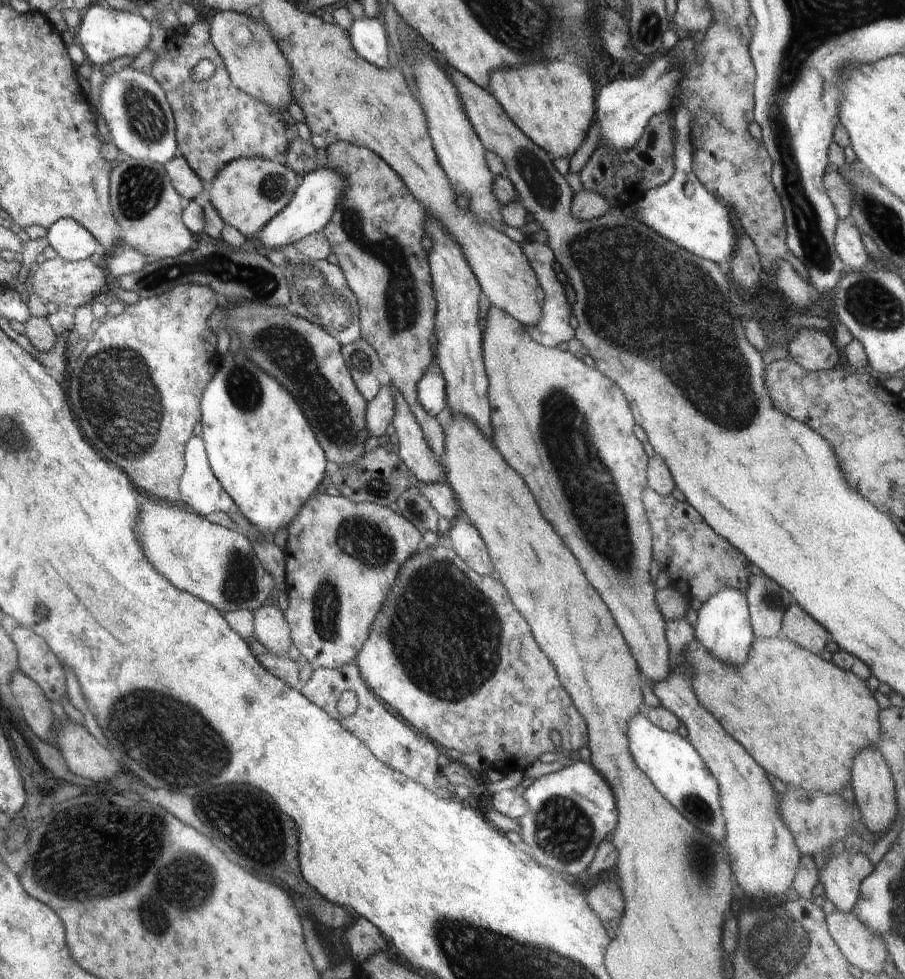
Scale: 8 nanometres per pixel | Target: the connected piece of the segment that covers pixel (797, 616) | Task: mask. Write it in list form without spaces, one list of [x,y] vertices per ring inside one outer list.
[[[789,604],[781,622],[781,636],[798,646],[820,654],[824,650],[828,634],[818,626],[798,604]]]

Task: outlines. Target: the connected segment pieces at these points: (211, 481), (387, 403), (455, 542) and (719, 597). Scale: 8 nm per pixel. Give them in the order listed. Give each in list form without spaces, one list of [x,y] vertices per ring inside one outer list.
[[[192,438],[184,450],[184,474],[180,476],[182,505],[200,516],[224,512],[232,516],[238,508],[224,492],[222,484],[210,469],[204,444],[200,438]]]
[[[387,383],[378,391],[378,394],[367,402],[366,422],[370,436],[382,436],[390,426],[395,413],[393,392]]]
[[[463,517],[453,521],[450,537],[445,541],[460,555],[464,562],[478,574],[490,575],[493,562],[486,543],[475,527]]]
[[[724,589],[702,603],[699,612],[692,614],[695,628],[695,640],[721,663],[725,665],[744,664],[748,650],[756,636],[751,627],[749,608],[744,593],[736,589]]]

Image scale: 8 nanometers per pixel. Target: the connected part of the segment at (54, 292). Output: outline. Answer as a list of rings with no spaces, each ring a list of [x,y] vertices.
[[[59,255],[52,260],[45,260],[34,272],[30,280],[30,292],[36,294],[45,303],[64,304],[79,307],[85,304],[93,305],[99,300],[106,288],[109,288],[110,279],[106,265],[94,264],[90,260],[68,261]]]

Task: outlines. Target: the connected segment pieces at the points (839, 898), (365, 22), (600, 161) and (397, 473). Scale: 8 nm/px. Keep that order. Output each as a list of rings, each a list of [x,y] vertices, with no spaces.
[[[865,848],[857,852],[845,849],[838,854],[830,853],[825,860],[824,868],[819,870],[819,881],[825,889],[824,896],[834,904],[838,911],[850,912],[858,902],[862,879],[870,875],[875,868],[870,864],[867,854],[868,850]]]
[[[367,15],[354,17],[350,28],[348,28],[348,34],[350,34],[350,40],[352,40],[353,52],[356,52],[357,56],[368,61],[371,65],[377,66],[379,69],[390,67],[388,63],[388,38],[381,18]]]
[[[660,113],[648,122],[644,134],[631,149],[622,152],[613,151],[610,147],[594,149],[588,162],[579,172],[583,188],[603,196],[614,207],[612,212],[616,212],[633,202],[638,203],[648,189],[666,184],[675,171],[675,142],[672,140],[673,131],[670,129],[672,126],[671,113]]]
[[[384,447],[368,451],[358,463],[352,466],[336,466],[329,464],[326,467],[326,485],[337,488],[342,498],[355,503],[376,503],[378,506],[388,507],[412,484],[413,474],[406,463],[397,455]]]

